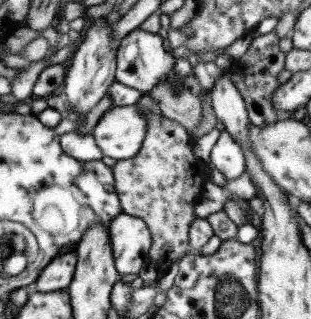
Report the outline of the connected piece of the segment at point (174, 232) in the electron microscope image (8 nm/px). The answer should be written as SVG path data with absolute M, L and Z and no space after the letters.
M142 96L135 107L147 119L146 133L140 143L140 149L132 159L116 160L110 169L122 213L142 219L150 232L151 248L147 253L147 262L157 270L160 276L170 269L170 265L174 265L184 254L189 253L188 225L196 217L194 205L198 203L204 184L209 180L210 167L206 163L201 163L192 154L193 139L189 133L180 124L162 117L152 99Z

